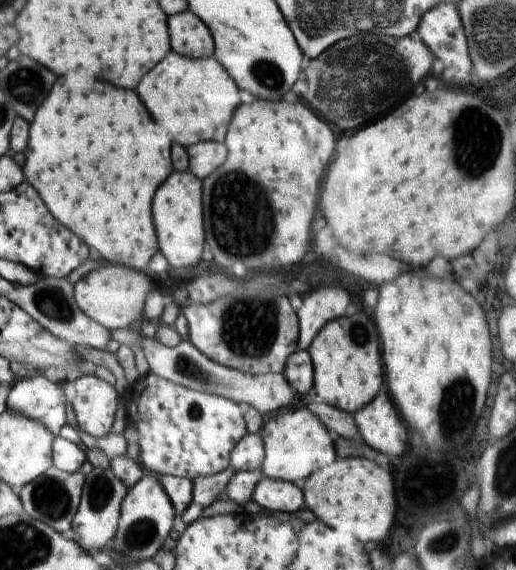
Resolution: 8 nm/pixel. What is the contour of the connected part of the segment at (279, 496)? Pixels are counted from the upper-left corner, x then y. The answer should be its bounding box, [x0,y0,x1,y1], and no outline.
[252,478,306,513]

